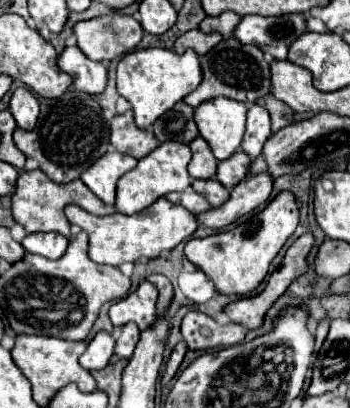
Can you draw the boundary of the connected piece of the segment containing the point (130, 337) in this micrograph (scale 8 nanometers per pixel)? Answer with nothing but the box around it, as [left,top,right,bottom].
[115,323,139,359]

